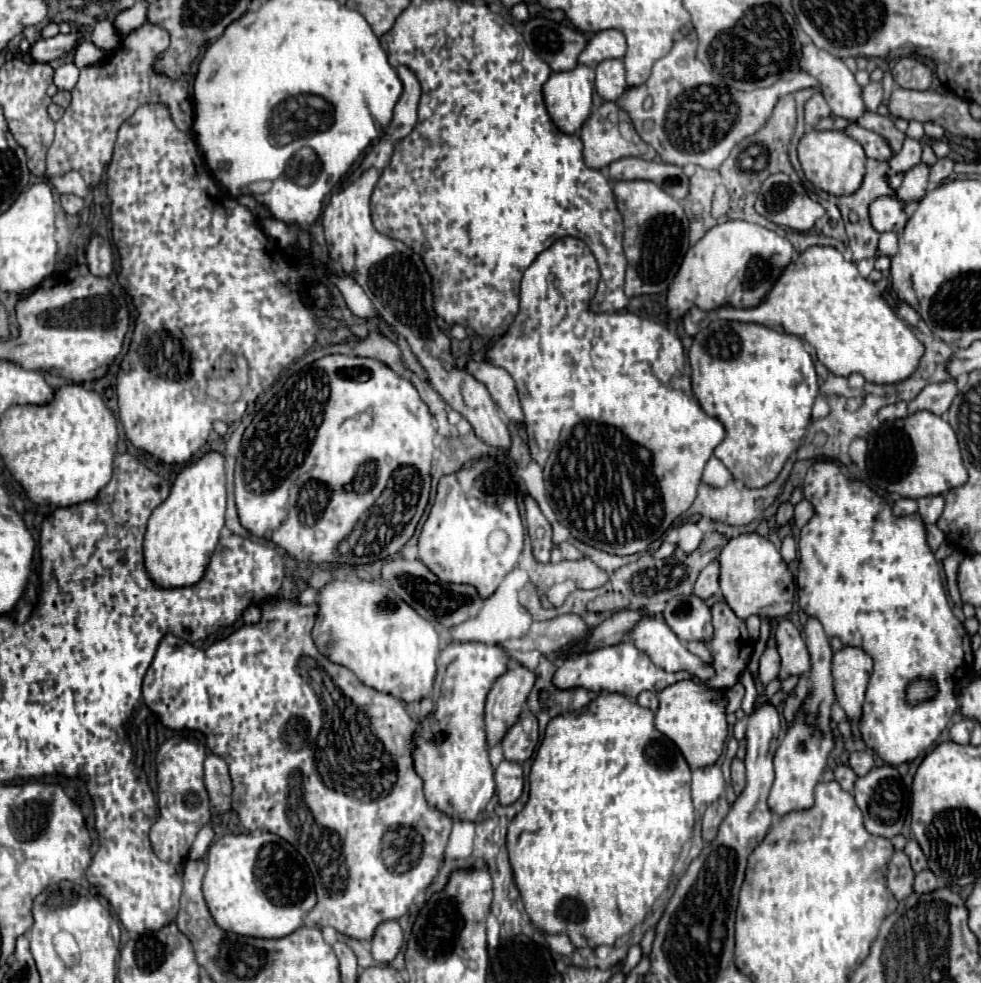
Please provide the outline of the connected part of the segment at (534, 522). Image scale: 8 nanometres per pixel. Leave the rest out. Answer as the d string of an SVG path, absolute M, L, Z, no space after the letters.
M526 497L524 503L526 503L528 535L530 535L530 541L532 541L534 557L540 563L548 563L550 561L550 551L552 551L552 527L544 519L538 503L532 497Z

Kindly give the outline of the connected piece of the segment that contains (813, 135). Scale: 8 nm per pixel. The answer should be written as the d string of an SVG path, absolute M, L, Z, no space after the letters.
M810 131L798 143L798 159L802 163L806 179L832 195L852 195L864 179L864 165L866 153L860 143L852 137L844 135L842 131Z

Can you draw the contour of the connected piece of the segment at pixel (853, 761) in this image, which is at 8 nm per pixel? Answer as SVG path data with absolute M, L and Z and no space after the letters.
M854 751L850 753L850 767L856 771L856 775L866 775L874 767L874 759L866 751Z

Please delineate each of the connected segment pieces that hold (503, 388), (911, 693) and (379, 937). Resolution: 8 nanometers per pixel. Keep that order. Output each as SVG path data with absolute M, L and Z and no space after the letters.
M468 363L468 371L478 381L482 381L486 385L492 399L500 407L502 415L508 421L514 421L514 423L522 425L524 413L520 409L518 393L516 393L514 379L510 377L510 373L506 369L502 369L502 367L494 367L492 363Z
M916 679L914 683L908 685L908 689L906 689L906 699L908 699L910 703L920 703L920 701L930 699L934 693L936 693L936 689L934 689L934 685L932 685L930 679Z
M390 919L386 923L380 923L376 927L374 935L372 935L370 945L372 945L372 949L370 949L372 957L376 961L390 963L398 955L398 951L402 947L402 929L400 929L398 921Z

